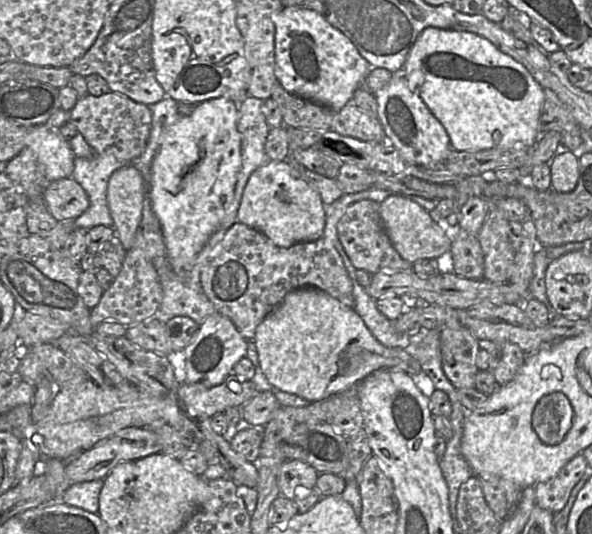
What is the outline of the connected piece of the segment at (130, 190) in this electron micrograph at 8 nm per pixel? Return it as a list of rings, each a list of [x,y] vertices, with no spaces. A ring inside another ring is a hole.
[[[132,165],[115,170],[108,182],[107,202],[114,232],[127,252],[142,220],[144,179]]]

